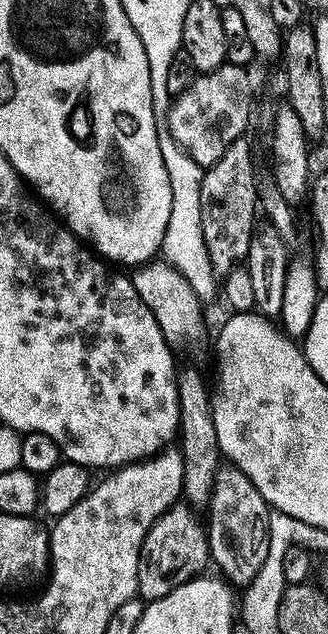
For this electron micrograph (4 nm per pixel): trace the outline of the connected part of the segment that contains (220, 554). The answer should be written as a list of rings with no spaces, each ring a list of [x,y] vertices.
[[[223,464],[213,480],[210,510],[211,515],[205,518],[210,561],[214,565],[216,562],[223,569],[222,575],[230,583],[246,588],[257,576],[257,572],[261,572],[261,564],[265,564],[265,556],[269,554],[268,504],[261,492],[253,488],[253,480],[249,480],[249,476],[241,472],[241,468]]]

